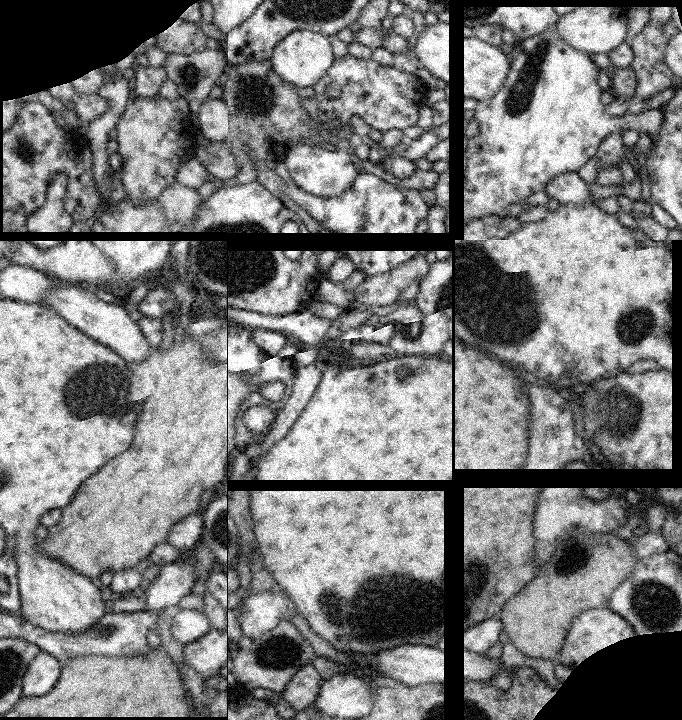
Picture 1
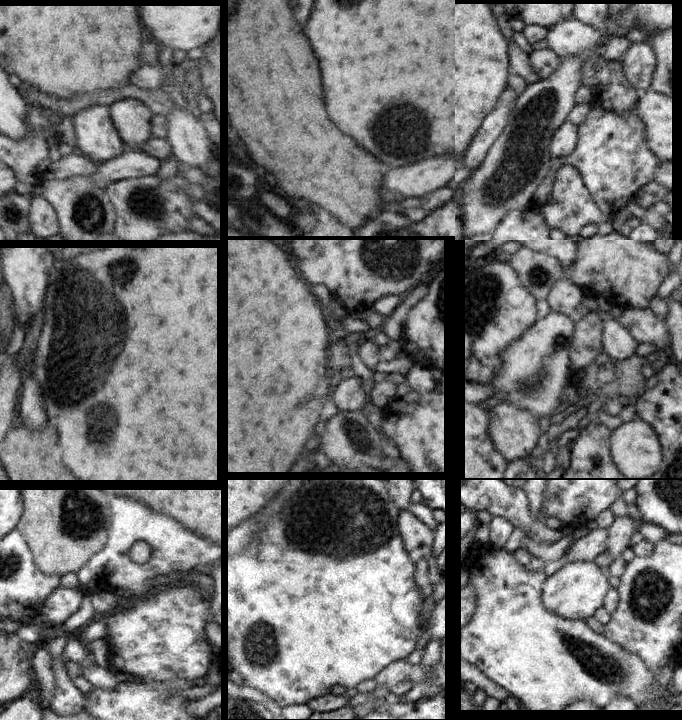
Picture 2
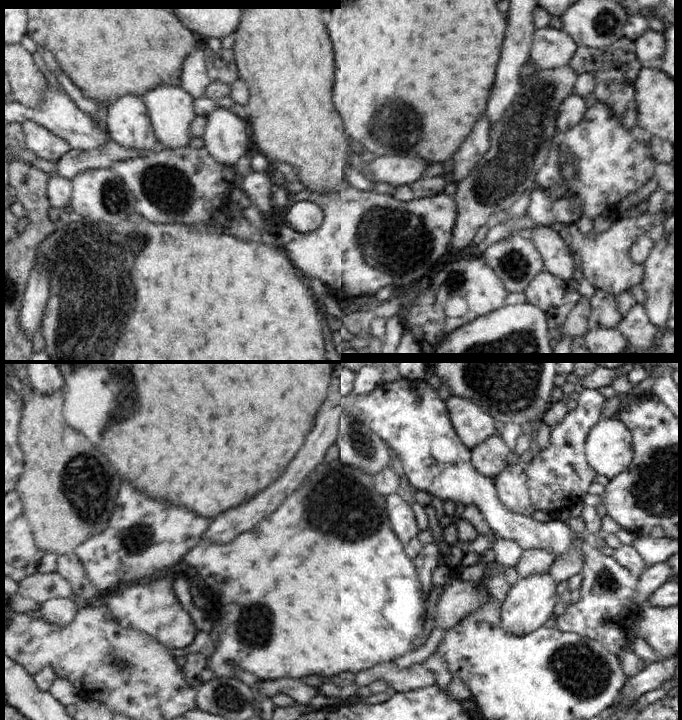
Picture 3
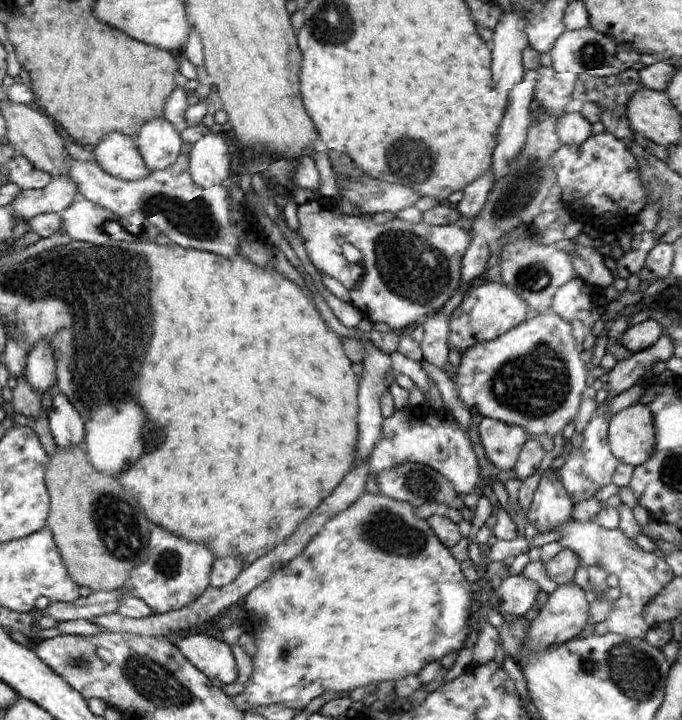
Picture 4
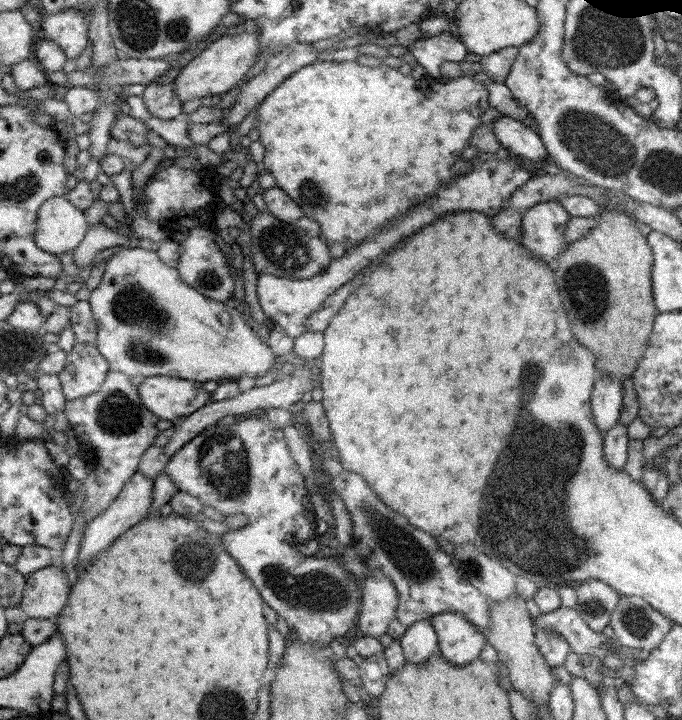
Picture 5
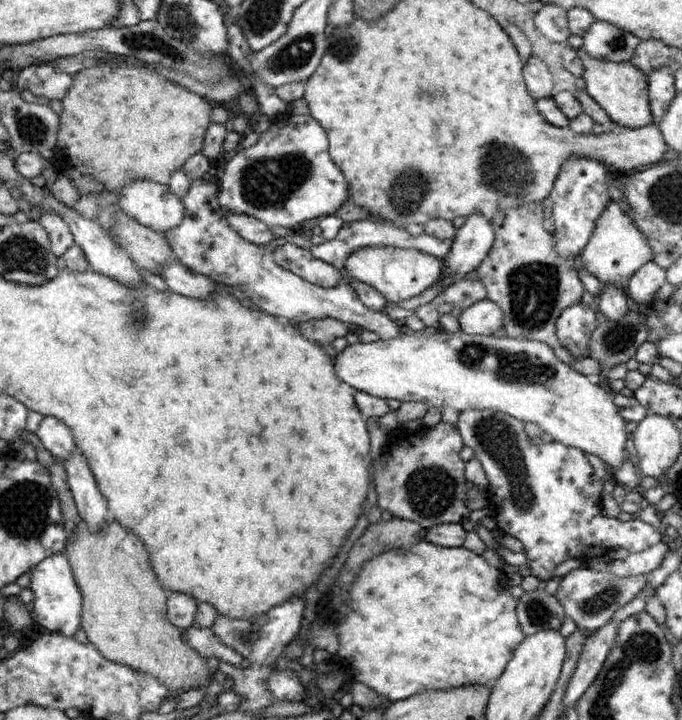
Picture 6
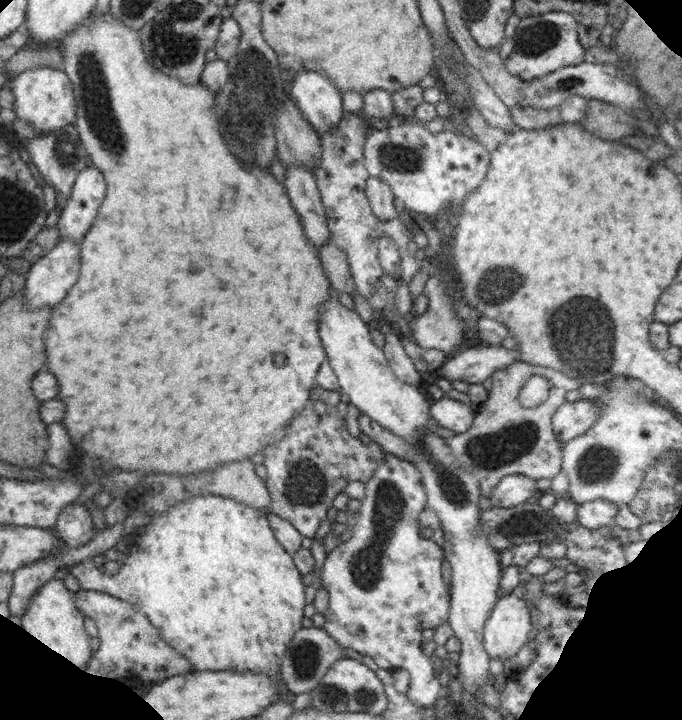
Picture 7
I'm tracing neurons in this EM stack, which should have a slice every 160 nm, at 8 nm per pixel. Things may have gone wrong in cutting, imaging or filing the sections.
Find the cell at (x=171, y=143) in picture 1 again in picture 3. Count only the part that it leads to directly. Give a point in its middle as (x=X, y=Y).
(x=605, y=261)

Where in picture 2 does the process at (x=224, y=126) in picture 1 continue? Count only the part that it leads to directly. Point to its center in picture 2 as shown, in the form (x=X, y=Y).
(x=618, y=343)

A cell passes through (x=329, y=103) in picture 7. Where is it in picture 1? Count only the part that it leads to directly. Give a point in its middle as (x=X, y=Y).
(x=210, y=652)

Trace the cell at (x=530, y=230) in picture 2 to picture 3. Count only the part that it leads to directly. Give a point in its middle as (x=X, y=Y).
(x=557, y=258)

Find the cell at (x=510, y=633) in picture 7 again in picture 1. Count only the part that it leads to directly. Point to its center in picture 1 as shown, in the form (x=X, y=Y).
(x=301, y=58)

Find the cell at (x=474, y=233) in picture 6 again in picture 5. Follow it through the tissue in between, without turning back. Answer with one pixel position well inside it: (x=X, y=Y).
(x=133, y=502)

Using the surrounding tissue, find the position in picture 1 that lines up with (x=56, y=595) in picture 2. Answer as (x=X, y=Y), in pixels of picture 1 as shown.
(x=668, y=541)

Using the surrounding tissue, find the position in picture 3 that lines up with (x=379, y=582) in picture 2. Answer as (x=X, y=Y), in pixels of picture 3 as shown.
(x=364, y=569)

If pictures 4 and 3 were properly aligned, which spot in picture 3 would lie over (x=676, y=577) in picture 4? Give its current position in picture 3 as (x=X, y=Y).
(x=637, y=580)

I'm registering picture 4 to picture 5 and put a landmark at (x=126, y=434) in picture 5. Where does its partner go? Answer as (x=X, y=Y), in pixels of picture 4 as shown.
(x=520, y=265)

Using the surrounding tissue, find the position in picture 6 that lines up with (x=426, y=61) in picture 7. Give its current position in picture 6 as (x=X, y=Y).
(x=205, y=110)

